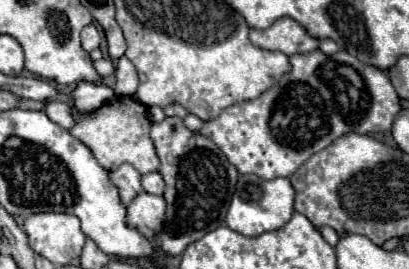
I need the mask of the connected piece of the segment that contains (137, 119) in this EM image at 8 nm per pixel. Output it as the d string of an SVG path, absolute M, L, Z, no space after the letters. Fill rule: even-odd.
M113 96L93 112L79 112L73 100L69 100L67 104L75 118L75 124L69 132L93 152L99 166L103 166L107 172L119 168L123 162L131 164L139 174L149 174L159 170L159 158L149 138L151 120L149 120L149 108L145 104L137 102L131 96Z

